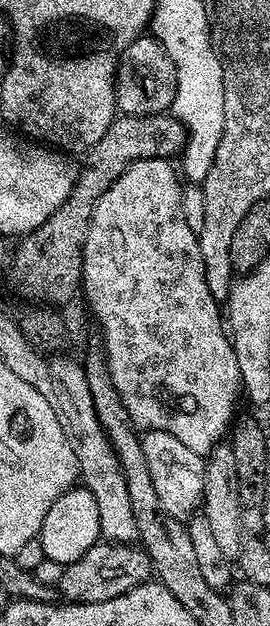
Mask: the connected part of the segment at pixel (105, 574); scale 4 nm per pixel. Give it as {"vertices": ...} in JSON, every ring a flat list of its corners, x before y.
{"vertices":[[100,541,93,544,85,553,81,553,77,561,64,566,57,586,60,596,68,603,96,603,121,597,121,593,129,593,129,589,148,582,152,575,151,558,142,546]]}

